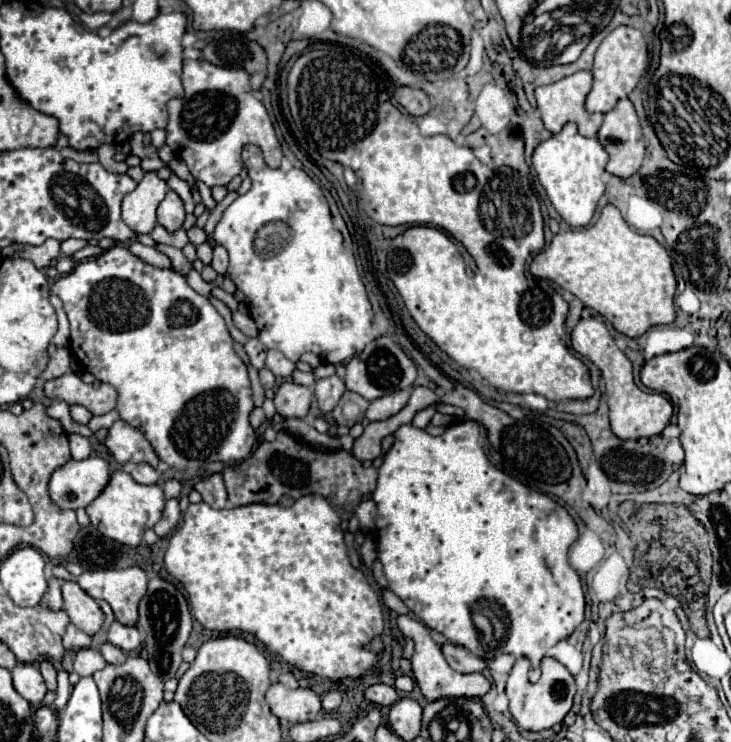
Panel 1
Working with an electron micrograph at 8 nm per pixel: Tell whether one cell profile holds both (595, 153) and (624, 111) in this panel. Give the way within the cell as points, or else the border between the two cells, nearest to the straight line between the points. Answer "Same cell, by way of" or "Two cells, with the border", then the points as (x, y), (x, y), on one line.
Two cells, with the border (598, 139), (600, 140), (600, 143), (604, 145), (609, 155), (609, 161), (606, 167)

